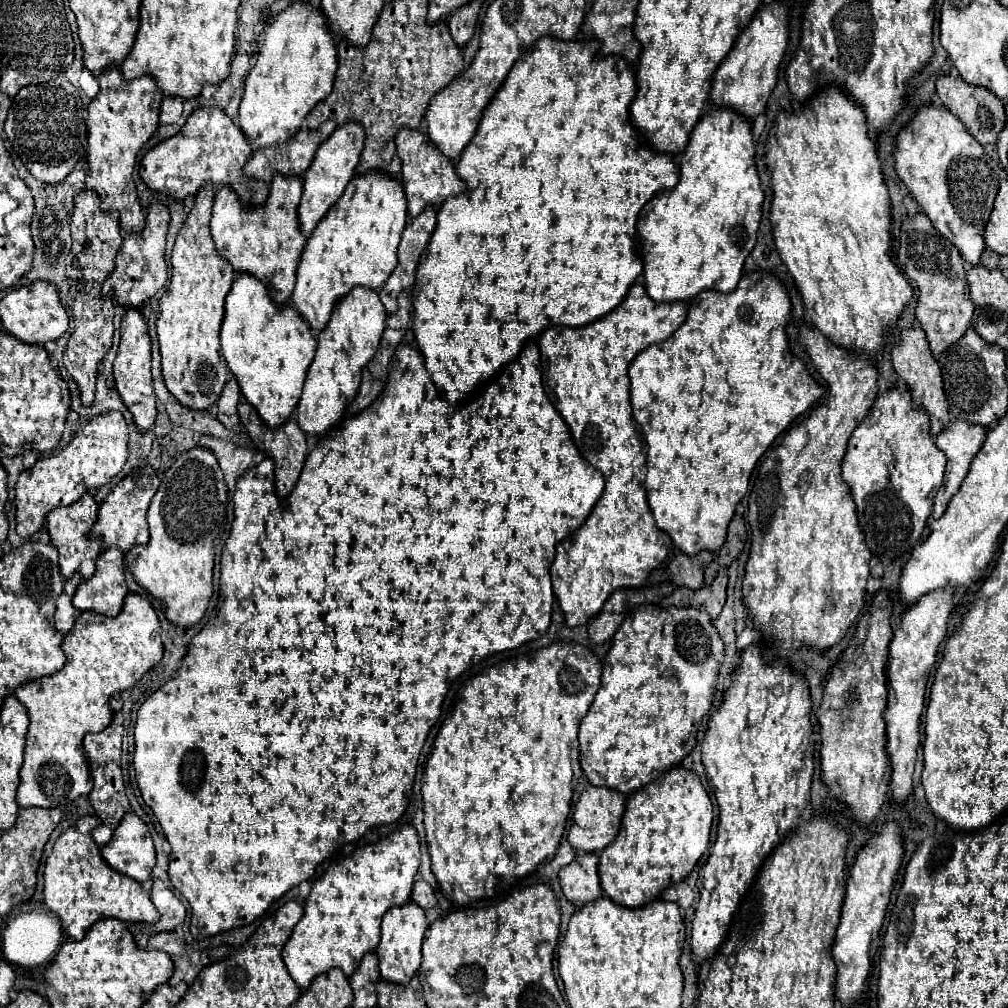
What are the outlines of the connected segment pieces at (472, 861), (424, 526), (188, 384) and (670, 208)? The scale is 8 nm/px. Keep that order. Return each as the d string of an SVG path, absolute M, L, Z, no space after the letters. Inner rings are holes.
M578 643L572 645L548 645L544 649L534 651L532 655L522 655L516 659L510 659L506 663L494 665L472 679L466 681L460 691L456 694L454 711L448 719L444 719L432 747L432 755L426 763L426 779L422 783L422 801L424 801L424 829L426 829L426 843L428 843L428 853L432 859L432 871L440 883L440 891L444 897L448 897L454 905L466 907L482 897L494 897L500 891L506 891L508 887L500 885L512 885L520 877L532 873L538 863L552 859L558 843L562 839L562 833L566 829L566 817L570 813L570 803L572 803L572 793L574 785L582 777L582 767L580 767L580 749L578 749L578 725L582 717L588 713L590 703L594 701L594 695L600 687L600 671L602 663L598 655Z
M528 341L524 345L524 349L520 351L518 359L506 363L506 367L502 367L500 375L486 381L484 389L478 395L470 397L466 403L456 403L456 405L438 395L438 391L436 391L436 387L430 379L430 373L424 367L422 353L416 347L408 345L408 343L400 343L394 351L392 361L390 361L388 381L386 381L384 391L372 401L370 407L366 407L364 411L360 411L354 417L344 419L342 427L338 427L338 431L330 431L330 435L326 435L326 439L318 441L314 451L310 451L310 455L306 457L304 469L300 473L300 479L298 479L294 491L286 499L278 499L278 495L274 491L274 461L270 457L264 457L256 467L246 471L246 475L242 475L242 479L238 479L236 493L234 493L234 523L232 523L230 535L226 539L226 547L222 551L222 557L220 557L220 573L222 575L220 575L218 609L216 609L214 617L204 625L204 629L198 635L192 637L192 641L188 645L188 651L182 659L182 665L176 671L176 677L170 679L166 685L162 685L158 691L154 691L140 705L138 721L136 721L136 729L134 729L134 737L136 737L136 751L134 751L136 781L138 781L144 803L158 817L158 821L162 825L162 831L164 831L164 835L166 835L166 839L172 847L168 875L170 875L172 885L188 899L188 903L192 907L192 927L190 927L190 931L196 939L204 939L204 937L216 935L220 931L228 931L228 929L252 923L254 919L258 919L270 907L270 903L274 899L282 897L288 889L300 885L302 881L308 881L310 877L314 877L318 867L326 859L330 859L342 845L360 839L364 835L364 831L374 827L374 825L386 825L386 823L396 821L404 813L404 809L408 807L410 795L412 795L412 785L414 785L414 775L416 775L416 765L418 765L422 745L428 737L428 731L432 729L432 725L440 717L440 707L442 707L442 699L448 691L448 685L462 671L466 671L470 667L470 663L476 663L476 661L484 659L490 653L500 653L500 651L514 649L514 647L518 647L526 641L538 639L540 635L546 633L546 629L550 625L552 603L554 603L552 583L550 583L550 565L552 565L552 559L554 559L556 543L562 541L572 531L576 531L586 521L592 507L598 503L602 491L604 491L602 473L582 459L580 451L576 449L574 441L570 439L570 429L566 427L566 423L562 423L562 415L558 415L556 407L550 403L550 399L544 393L542 363L540 363L540 355L538 355L538 345L534 341Z
M202 187L194 199L194 207L184 221L182 229L178 231L176 245L172 251L172 277L168 285L168 293L160 299L160 313L158 313L158 339L160 339L160 355L162 355L162 375L168 391L186 407L192 409L208 409L216 403L224 383L228 381L230 373L226 363L222 361L220 351L220 325L224 317L224 297L228 295L232 281L236 277L234 269L230 267L228 259L218 255L214 247L214 239L210 239L210 215L212 215L212 201L214 201L214 187Z
M710 107L708 113L704 113L700 117L700 121L696 123L696 127L690 133L690 141L684 149L684 155L680 159L680 179L676 183L674 189L670 191L662 191L658 193L654 199L650 199L650 203L646 203L646 207L640 211L638 217L638 237L640 237L640 253L642 253L642 261L644 261L644 281L646 281L646 291L654 301L688 301L692 297L696 297L702 289L714 289L720 293L730 293L736 289L738 279L742 277L742 267L746 257L750 255L750 251L754 249L756 243L756 231L760 225L760 217L762 217L762 201L764 201L764 191L760 187L760 177L758 177L758 167L756 167L756 145L754 145L754 135L752 135L752 123L746 123L746 119L742 119L742 115L736 115L738 111L730 111L730 107Z

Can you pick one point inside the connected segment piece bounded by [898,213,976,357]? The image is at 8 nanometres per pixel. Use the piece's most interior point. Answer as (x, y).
(944, 309)

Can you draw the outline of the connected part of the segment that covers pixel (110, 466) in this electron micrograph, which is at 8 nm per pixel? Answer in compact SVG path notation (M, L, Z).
M120 411L92 417L78 427L72 441L50 457L40 457L32 469L24 469L16 483L16 531L28 539L42 529L48 511L78 501L88 489L106 485L120 473L128 457L128 425Z

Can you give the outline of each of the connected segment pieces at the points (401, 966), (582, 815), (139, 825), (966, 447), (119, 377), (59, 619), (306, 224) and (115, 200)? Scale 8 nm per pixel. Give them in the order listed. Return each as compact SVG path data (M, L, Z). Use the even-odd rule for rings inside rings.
M408 901L400 907L390 907L386 911L386 915L382 917L382 939L376 947L382 979L392 983L402 983L402 985L410 983L410 977L420 967L420 947L426 929L428 929L428 921L424 909L414 901Z
M588 785L576 807L574 807L574 815L572 815L572 827L568 831L568 841L576 851L582 853L600 853L610 841L614 841L618 829L620 829L620 819L624 813L624 805L626 805L626 795L622 795L620 791L610 791L606 787L594 787Z
M136 813L124 815L110 843L102 847L102 857L116 871L122 871L138 883L146 883L156 863L152 835L146 823Z
M954 421L942 435L938 435L936 445L944 451L948 465L944 473L944 485L934 499L934 511L932 511L934 519L944 515L948 501L960 489L960 483L968 475L970 463L974 455L980 451L984 439L986 429L980 425L970 425L966 421Z
M126 311L122 317L122 329L120 329L120 347L114 361L114 379L116 379L116 391L120 393L122 401L134 415L134 423L140 431L150 429L156 417L156 395L154 395L154 381L150 375L150 337L148 337L148 325L142 315L142 311Z
M62 593L58 597L58 601L56 601L56 615L54 615L54 621L56 621L54 625L58 627L58 631L62 635L66 635L72 629L72 625L74 625L78 615L80 615L80 611L72 607L72 597Z
M346 121L330 135L330 139L326 139L326 143L322 143L322 147L318 147L314 161L310 163L310 167L304 173L304 193L302 193L302 201L298 207L300 229L306 237L310 237L316 223L342 197L344 187L352 179L354 169L358 165L360 153L364 149L364 139L366 139L364 127L358 121Z
M104 69L98 75L100 81L100 93L94 97L94 101L88 105L88 175L92 177L94 191L98 193L102 201L102 209L118 209L120 211L120 227L122 231L142 231L144 227L144 209L140 205L140 199L136 195L136 185L134 185L134 165L138 151L142 145L152 137L152 133L158 127L158 113L160 113L160 103L162 103L162 91L158 91L156 79L154 77L138 77L138 79L124 79L120 69Z

